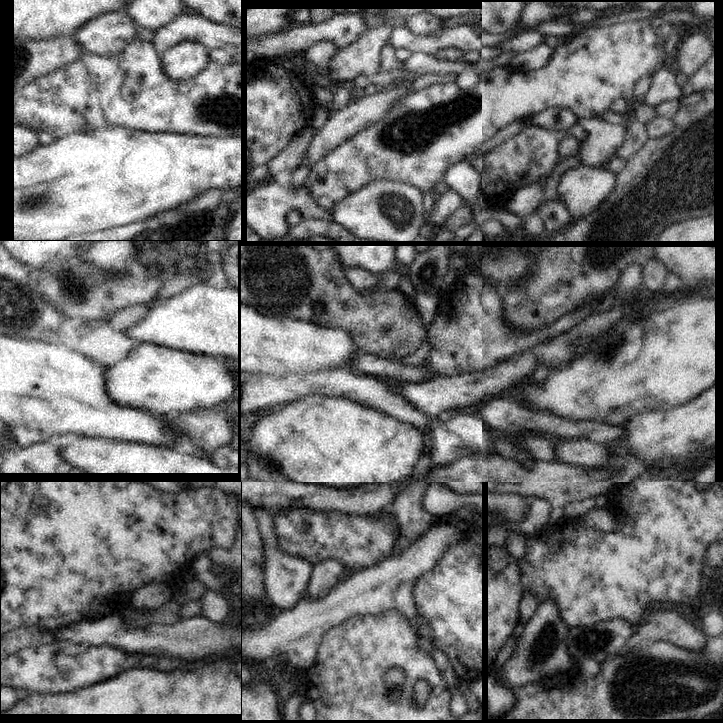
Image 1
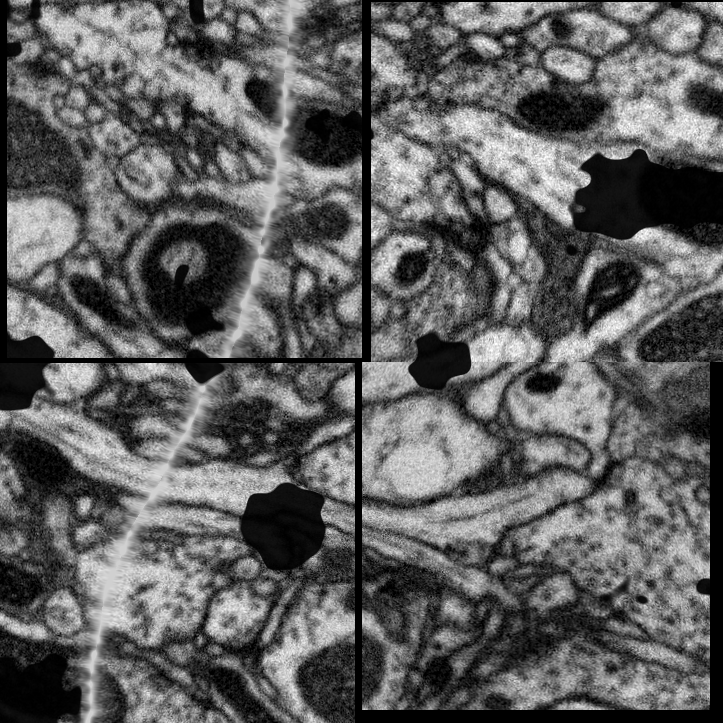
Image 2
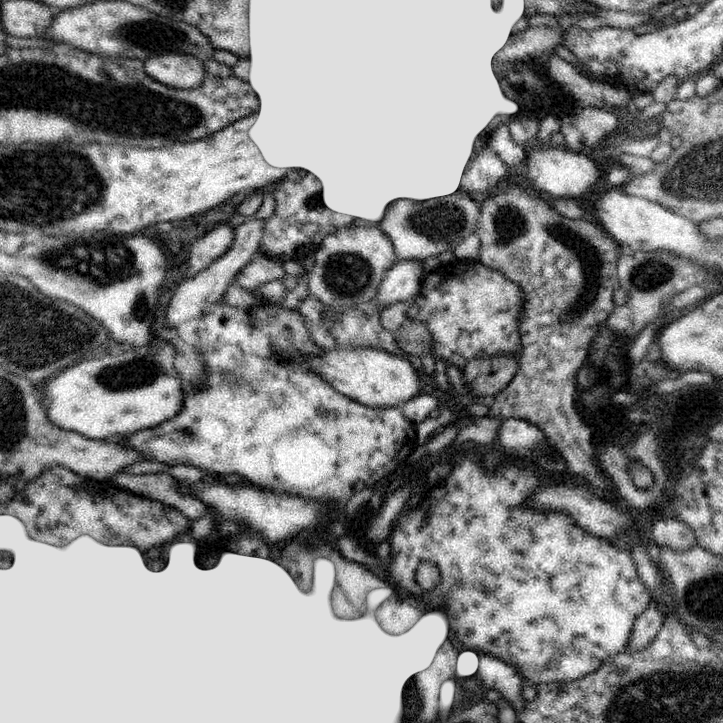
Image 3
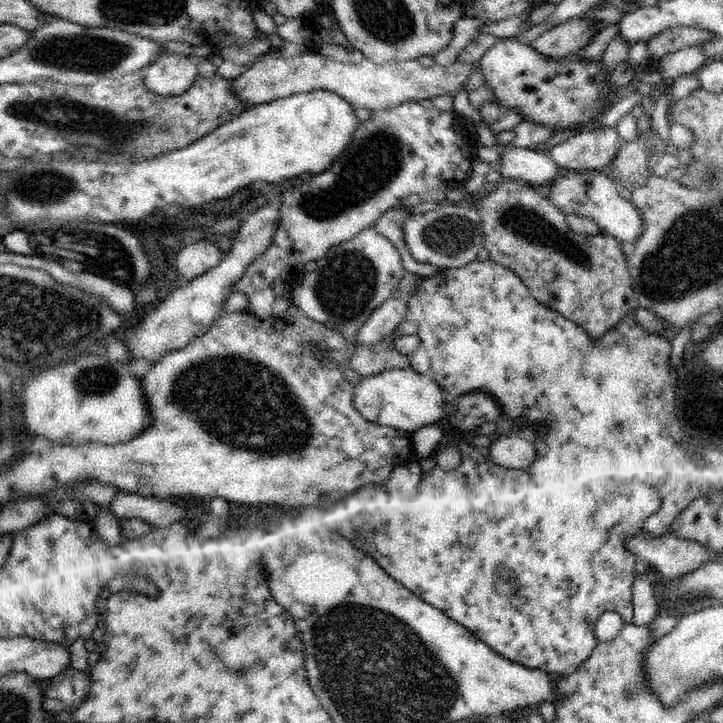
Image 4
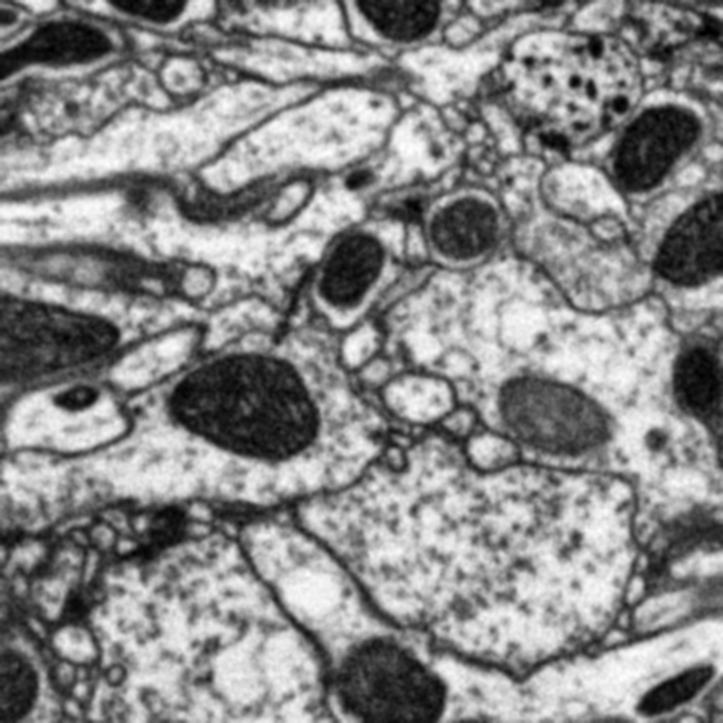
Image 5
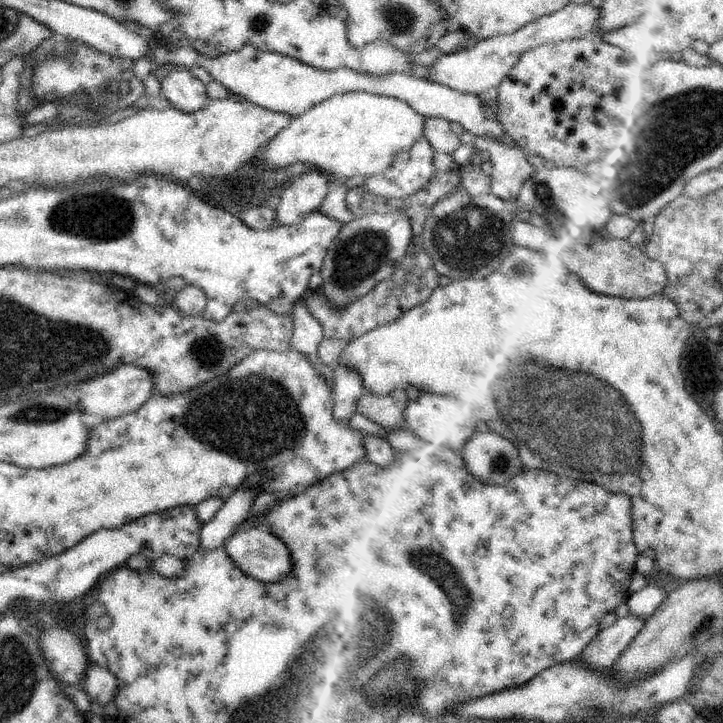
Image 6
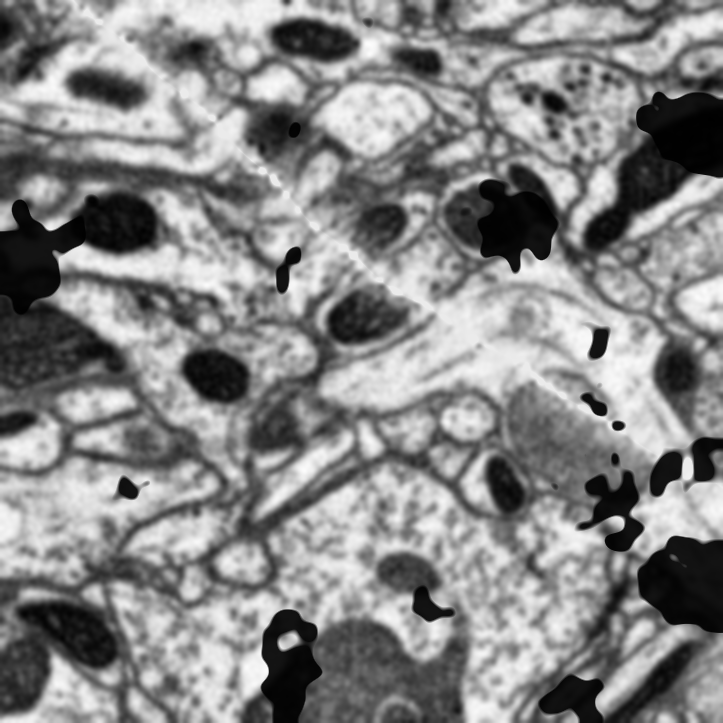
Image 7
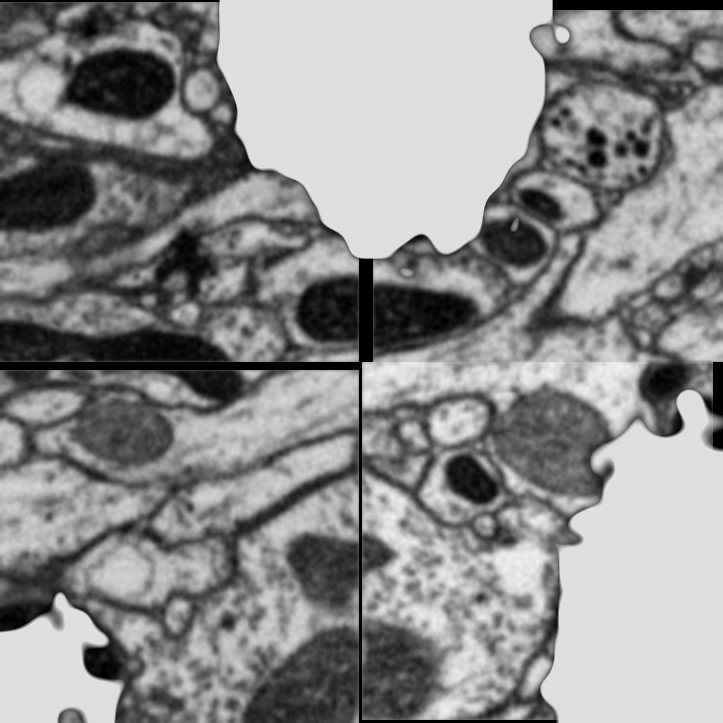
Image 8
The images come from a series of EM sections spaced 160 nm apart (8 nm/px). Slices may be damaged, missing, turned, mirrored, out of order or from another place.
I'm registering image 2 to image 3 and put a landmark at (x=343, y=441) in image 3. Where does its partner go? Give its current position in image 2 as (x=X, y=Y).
(x=376, y=460)

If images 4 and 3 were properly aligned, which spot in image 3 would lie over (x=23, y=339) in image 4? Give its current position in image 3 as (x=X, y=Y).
(x=29, y=351)

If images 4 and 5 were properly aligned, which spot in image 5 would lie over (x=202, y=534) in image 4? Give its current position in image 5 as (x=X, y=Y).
(x=214, y=529)

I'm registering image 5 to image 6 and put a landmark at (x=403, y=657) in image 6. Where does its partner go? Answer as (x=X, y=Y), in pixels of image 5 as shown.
(x=399, y=665)

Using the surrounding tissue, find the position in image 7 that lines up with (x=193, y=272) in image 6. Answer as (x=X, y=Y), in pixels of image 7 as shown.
(x=211, y=286)

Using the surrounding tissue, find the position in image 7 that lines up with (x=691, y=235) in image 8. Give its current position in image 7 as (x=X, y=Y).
(x=655, y=217)

